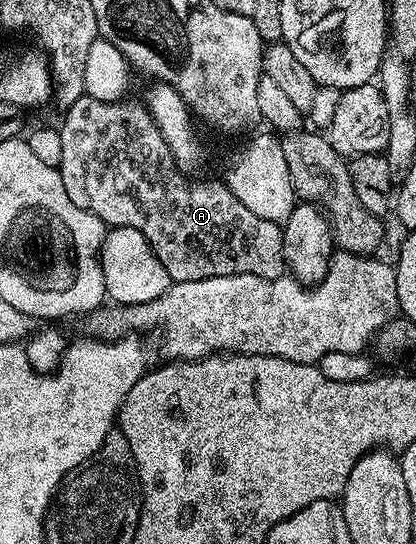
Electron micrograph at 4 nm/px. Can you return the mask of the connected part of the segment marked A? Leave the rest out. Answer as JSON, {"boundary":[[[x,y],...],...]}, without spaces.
{"boundary":[[[77,99],[65,108],[60,122],[60,142],[64,144],[61,172],[68,197],[80,209],[91,211],[107,228],[140,229],[152,245],[152,253],[168,269],[168,277],[176,283],[200,281],[225,275],[255,275],[265,279],[281,279],[286,271],[284,241],[279,224],[264,221],[245,205],[240,205],[225,182],[189,183],[173,159],[160,129],[141,102],[96,101]]]}

